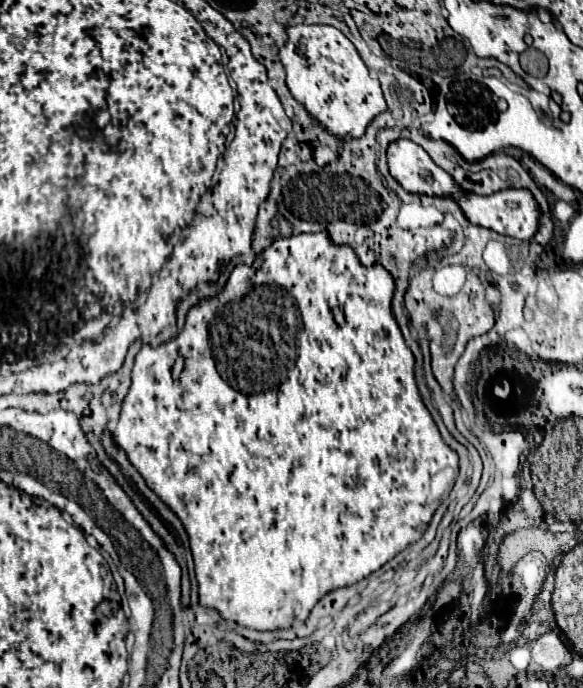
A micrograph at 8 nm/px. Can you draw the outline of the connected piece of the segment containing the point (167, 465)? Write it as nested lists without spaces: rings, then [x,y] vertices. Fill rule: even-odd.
[[[301,233],[285,239],[279,237],[253,261],[253,267],[237,265],[219,297],[207,299],[201,305],[193,307],[187,315],[185,329],[171,343],[165,343],[161,347],[143,345],[143,349],[135,357],[133,383],[127,393],[127,399],[123,401],[121,419],[113,429],[113,437],[117,445],[125,449],[127,457],[131,457],[133,467],[143,475],[147,485],[183,521],[189,533],[191,551],[195,559],[199,603],[217,609],[225,619],[233,619],[249,629],[259,631],[289,627],[295,617],[307,619],[311,607],[325,593],[365,579],[369,573],[377,571],[383,563],[393,559],[399,551],[403,551],[409,543],[415,543],[425,533],[431,515],[439,505],[439,501],[427,503],[431,475],[445,469],[447,465],[457,467],[459,457],[445,445],[431,413],[419,397],[413,377],[415,359],[411,349],[405,345],[405,339],[391,313],[393,289],[395,283],[391,275],[383,271],[383,267],[363,267],[351,247],[335,247],[327,239],[327,233]],[[269,283],[275,283],[291,295],[283,295],[283,291],[267,291],[267,287],[263,287],[263,291],[255,291],[251,299],[243,299],[251,291],[251,287]],[[239,299],[243,299],[243,303],[231,303],[229,313],[221,319],[215,319],[215,323],[211,325],[209,347],[209,323],[223,305]],[[177,355],[185,357],[185,369],[179,379],[173,379],[173,365]]]

